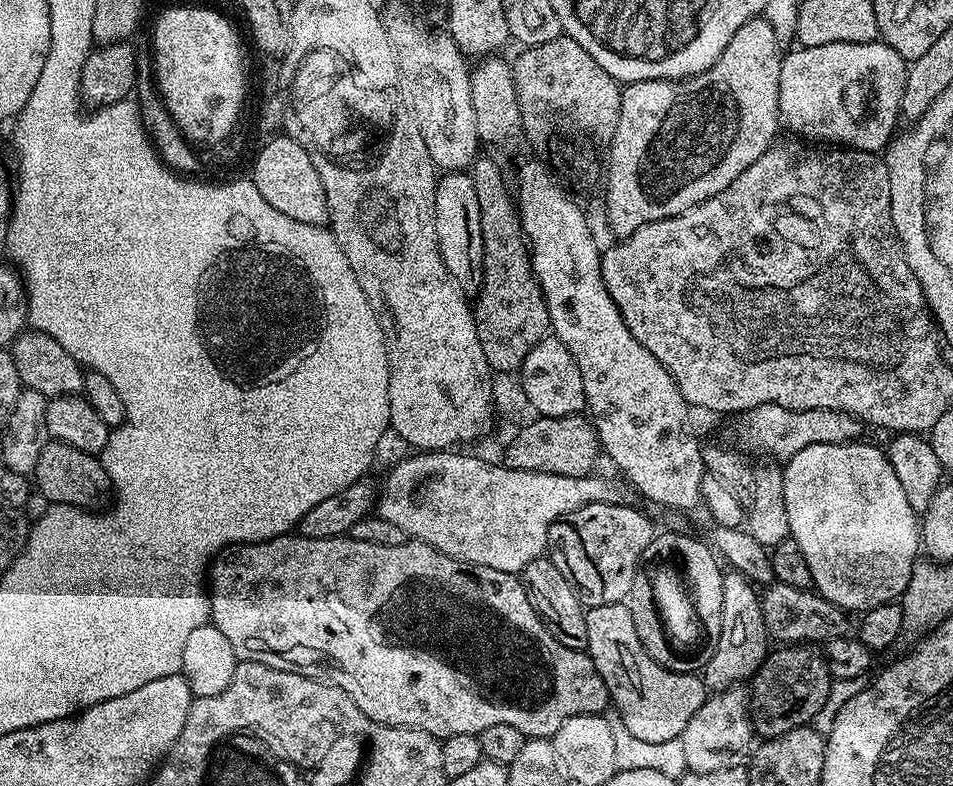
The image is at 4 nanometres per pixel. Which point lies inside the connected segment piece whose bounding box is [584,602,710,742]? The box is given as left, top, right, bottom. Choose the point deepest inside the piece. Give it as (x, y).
(655, 703)

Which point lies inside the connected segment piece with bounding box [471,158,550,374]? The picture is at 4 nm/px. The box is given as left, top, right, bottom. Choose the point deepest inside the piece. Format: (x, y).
(511, 315)

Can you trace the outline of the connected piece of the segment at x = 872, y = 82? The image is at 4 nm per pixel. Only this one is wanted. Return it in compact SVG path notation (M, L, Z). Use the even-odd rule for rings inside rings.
M830 42L826 46L797 47L795 51L780 61L781 125L787 128L788 124L793 137L808 142L883 153L897 131L909 61L883 42Z

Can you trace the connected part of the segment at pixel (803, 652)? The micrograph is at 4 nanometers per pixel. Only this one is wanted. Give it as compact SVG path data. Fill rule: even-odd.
M780 646L769 651L764 664L756 671L750 681L750 719L755 735L760 738L781 736L795 728L813 723L815 715L830 703L832 673L830 665L823 655L815 652L812 646Z

